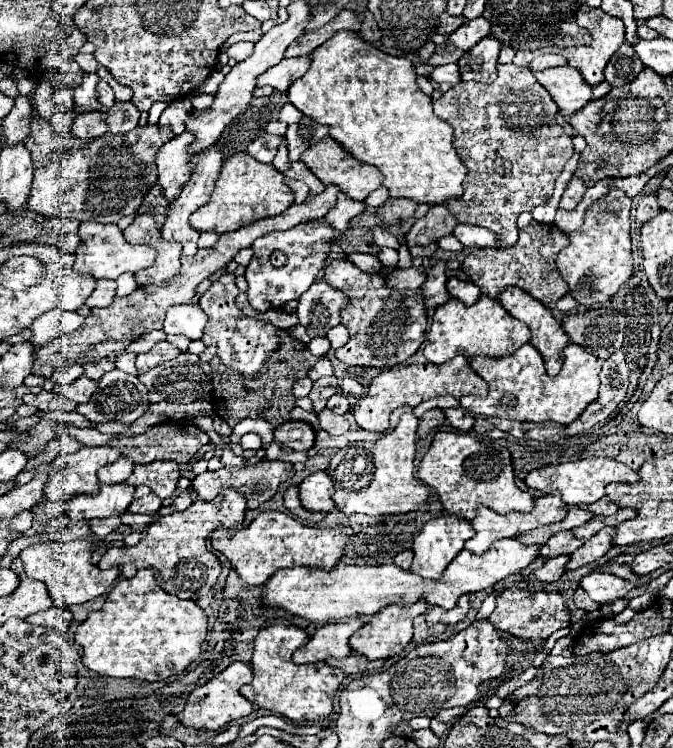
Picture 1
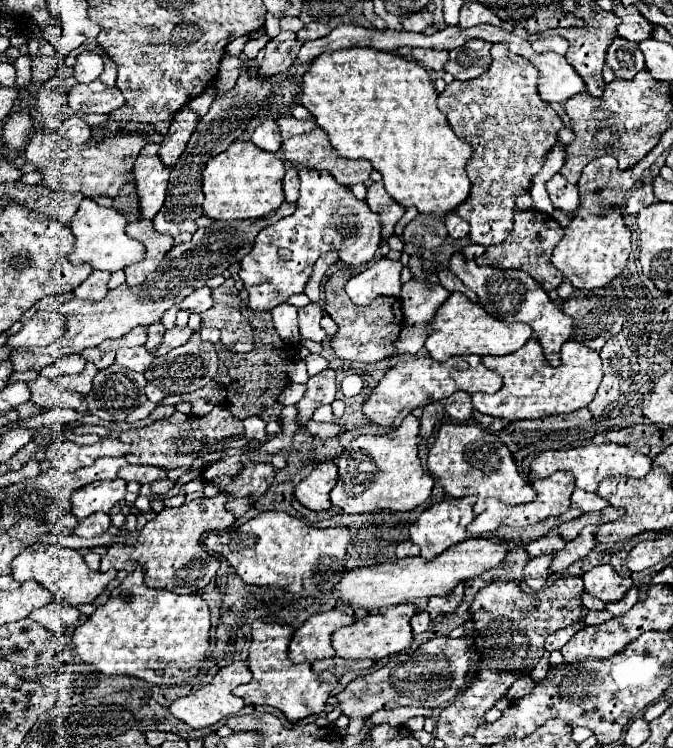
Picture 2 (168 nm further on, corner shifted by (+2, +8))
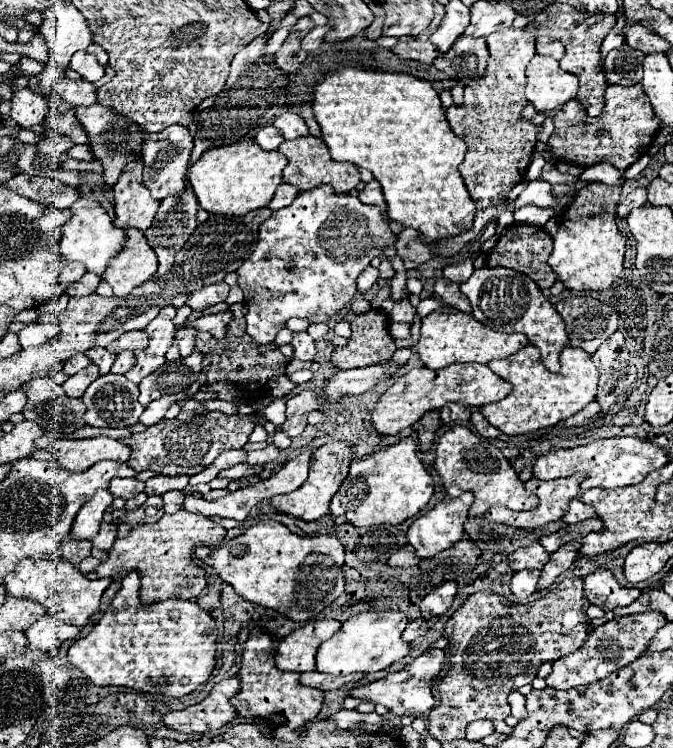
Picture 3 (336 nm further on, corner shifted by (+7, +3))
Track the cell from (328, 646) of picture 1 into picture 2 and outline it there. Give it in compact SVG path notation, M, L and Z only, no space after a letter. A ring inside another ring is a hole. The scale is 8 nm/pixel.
M332 610L310 616L294 634L288 648L288 658L294 664L302 662L314 662L314 660L326 660L334 658L330 636L342 628L352 624L354 618L350 614Z

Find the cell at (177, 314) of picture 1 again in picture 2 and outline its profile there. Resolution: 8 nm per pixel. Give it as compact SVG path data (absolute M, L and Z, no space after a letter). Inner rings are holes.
M198 288L194 290L190 296L186 296L182 302L180 302L180 308L182 310L188 310L188 312L204 312L212 306L212 290L210 288Z

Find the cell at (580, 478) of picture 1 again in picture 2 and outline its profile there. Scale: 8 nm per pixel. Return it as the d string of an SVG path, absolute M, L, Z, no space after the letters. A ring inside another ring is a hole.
M590 444L590 446L582 446L582 448L572 448L572 450L548 450L538 454L532 462L530 462L530 476L532 478L548 478L554 472L566 470L574 474L576 480L576 488L582 488L586 492L596 492L598 484L604 478L610 476L628 476L628 478L644 478L652 468L652 458L644 456L640 452L630 450L624 444Z

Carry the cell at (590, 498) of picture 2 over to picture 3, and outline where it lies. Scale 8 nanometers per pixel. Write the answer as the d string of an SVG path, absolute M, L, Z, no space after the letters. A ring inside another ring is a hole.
M575 497L575 499L569 503L569 511L567 511L567 515L563 517L563 521L565 521L565 523L579 523L579 521L585 521L585 519L589 519L589 517L595 517L595 509Z

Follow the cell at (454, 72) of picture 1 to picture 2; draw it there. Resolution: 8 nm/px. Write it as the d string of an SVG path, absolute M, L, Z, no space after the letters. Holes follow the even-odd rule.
M412 48L412 56L422 62L428 70L440 72L444 68L444 62L448 60L448 52L444 50L426 50L426 48Z

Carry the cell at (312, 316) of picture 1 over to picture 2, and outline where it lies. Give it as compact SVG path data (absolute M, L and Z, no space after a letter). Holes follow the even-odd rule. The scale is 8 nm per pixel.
M308 304L304 308L298 308L298 328L304 340L322 342L326 338L326 332L320 326L320 318L322 318L320 304Z

